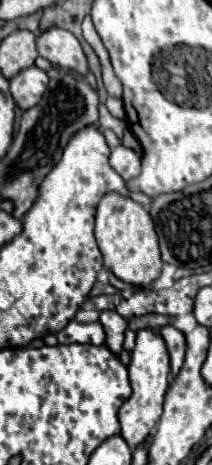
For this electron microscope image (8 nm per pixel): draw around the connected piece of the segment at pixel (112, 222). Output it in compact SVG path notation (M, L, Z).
M121 194L103 196L103 200L97 206L95 238L105 260L105 268L109 268L119 280L143 288L159 278L163 260L159 254L159 242L153 228L153 220L149 212L141 204L133 202L129 196Z

